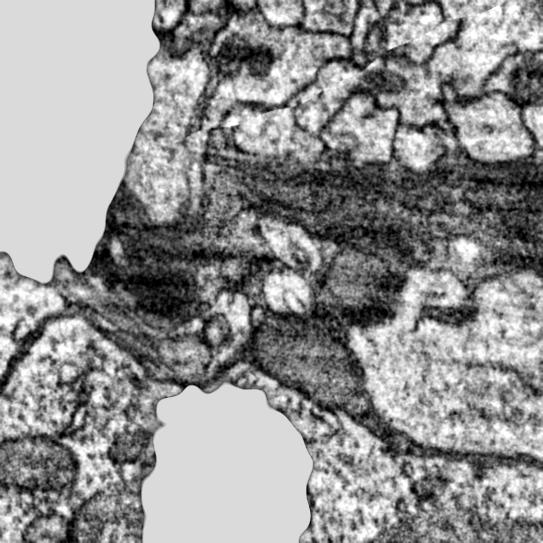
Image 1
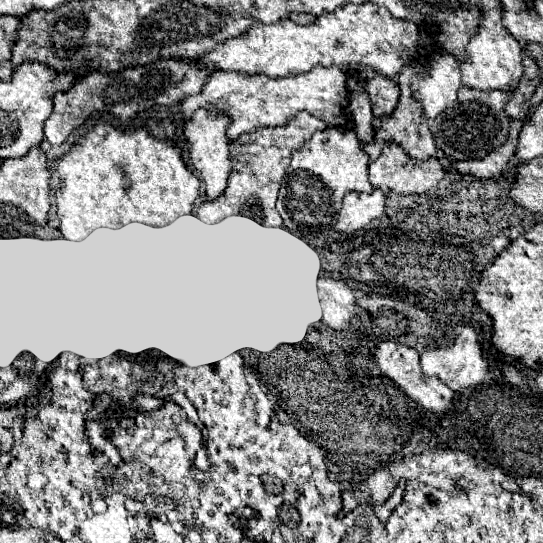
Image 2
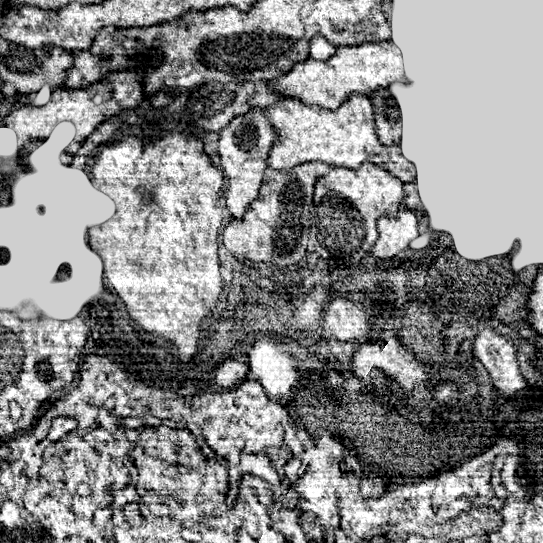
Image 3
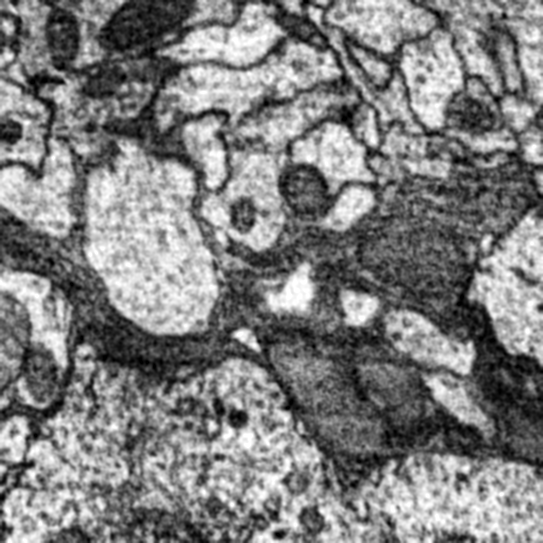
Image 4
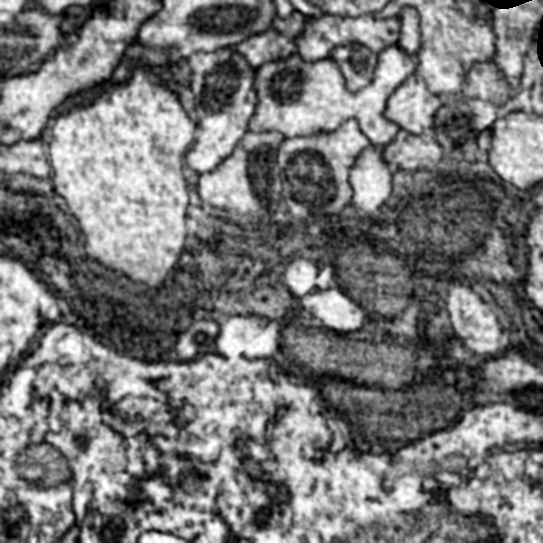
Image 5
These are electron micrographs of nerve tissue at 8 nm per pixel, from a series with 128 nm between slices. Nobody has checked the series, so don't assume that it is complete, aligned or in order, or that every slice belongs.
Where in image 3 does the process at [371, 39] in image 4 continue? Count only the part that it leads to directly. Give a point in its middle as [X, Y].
[361, 69]

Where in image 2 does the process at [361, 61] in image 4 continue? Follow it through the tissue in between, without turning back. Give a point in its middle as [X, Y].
[385, 95]

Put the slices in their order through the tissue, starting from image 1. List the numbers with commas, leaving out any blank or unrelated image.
1, 5, 3, 2, 4

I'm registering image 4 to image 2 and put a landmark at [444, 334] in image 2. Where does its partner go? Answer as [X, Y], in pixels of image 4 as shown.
[448, 313]

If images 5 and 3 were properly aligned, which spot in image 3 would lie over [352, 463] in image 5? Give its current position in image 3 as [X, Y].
[375, 490]

